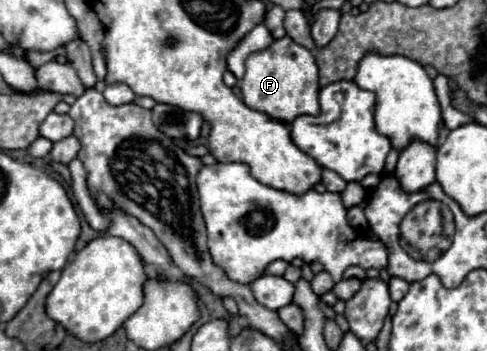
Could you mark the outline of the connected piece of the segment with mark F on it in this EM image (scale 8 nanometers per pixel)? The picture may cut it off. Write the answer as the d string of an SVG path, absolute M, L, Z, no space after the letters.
M284 36L274 40L264 52L250 54L246 60L246 74L240 80L242 100L248 108L268 114L280 122L292 122L302 114L318 114L318 68L314 56L304 46L296 44L292 38Z

